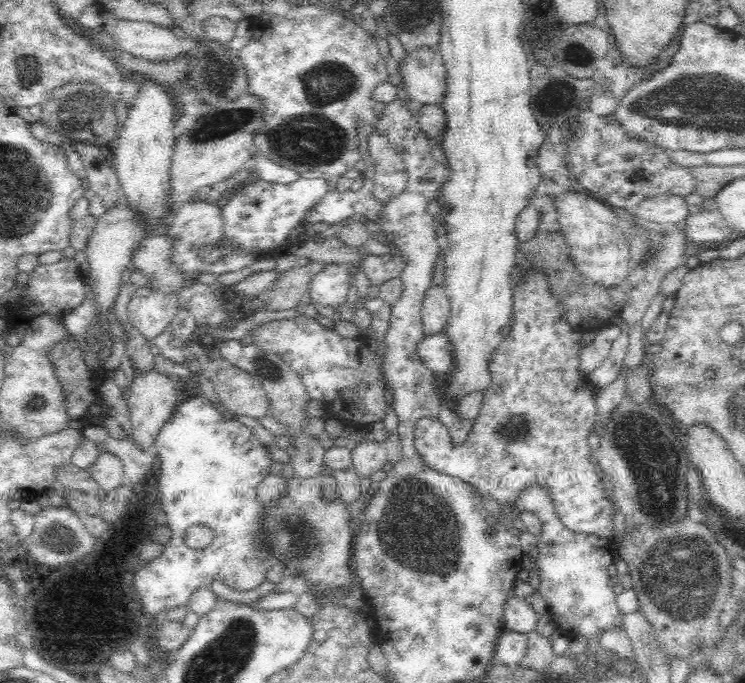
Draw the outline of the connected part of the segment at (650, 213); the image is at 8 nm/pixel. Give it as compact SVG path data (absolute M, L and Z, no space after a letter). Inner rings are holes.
M658 194L640 202L634 208L634 215L656 224L678 224L685 222L690 215L688 207L684 197Z

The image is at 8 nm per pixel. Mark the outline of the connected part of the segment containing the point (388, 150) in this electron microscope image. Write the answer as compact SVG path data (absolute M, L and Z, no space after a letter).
M373 131L368 138L368 153L375 165L373 194L378 203L387 203L398 198L406 190L404 160L394 151L386 136Z

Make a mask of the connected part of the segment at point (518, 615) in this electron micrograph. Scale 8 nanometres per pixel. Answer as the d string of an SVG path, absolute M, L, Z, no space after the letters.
M516 596L508 598L504 604L503 631L512 631L527 635L535 631L540 616L533 606Z

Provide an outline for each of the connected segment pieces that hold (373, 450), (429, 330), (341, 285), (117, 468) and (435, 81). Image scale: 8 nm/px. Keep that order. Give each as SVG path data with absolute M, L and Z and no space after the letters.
M375 440L357 443L351 450L351 458L352 466L361 479L369 478L374 472L389 466L386 447Z
M432 284L426 291L421 308L424 336L444 333L450 316L449 306L450 301L444 287Z
M344 264L326 265L309 284L310 303L338 308L346 303L351 269Z
M98 444L97 449L99 455L89 466L89 473L99 488L109 493L125 484L124 467L121 460L115 454L108 452L102 444Z
M425 48L406 53L399 73L409 98L426 106L442 106L446 96L446 69L437 49Z

